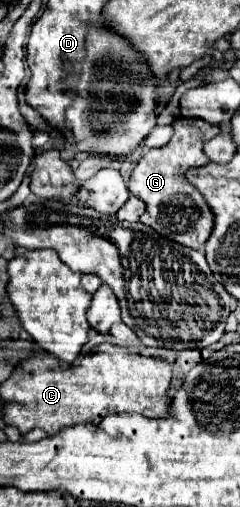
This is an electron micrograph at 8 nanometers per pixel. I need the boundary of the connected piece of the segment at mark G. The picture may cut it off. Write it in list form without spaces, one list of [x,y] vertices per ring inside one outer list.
[[[179,117],[173,123],[173,129],[175,133],[165,147],[149,149],[149,153],[135,165],[127,189],[147,207],[147,213],[143,213],[139,219],[143,225],[149,225],[159,235],[177,241],[185,247],[203,249],[203,243],[207,241],[213,229],[213,213],[211,209],[207,209],[201,193],[197,193],[197,189],[193,189],[193,185],[185,181],[185,171],[189,167],[201,167],[209,163],[209,159],[203,153],[203,145],[205,141],[221,133],[221,129],[201,119],[187,119],[187,117]]]

